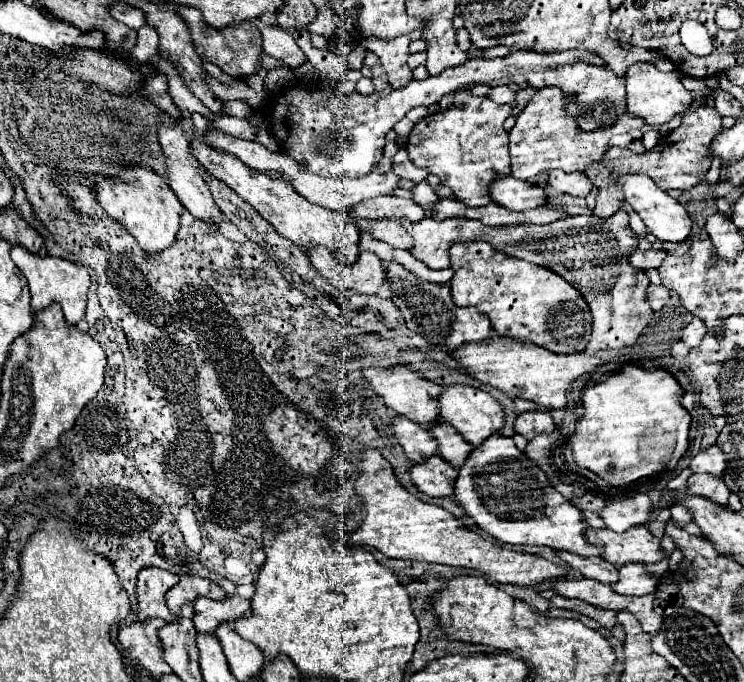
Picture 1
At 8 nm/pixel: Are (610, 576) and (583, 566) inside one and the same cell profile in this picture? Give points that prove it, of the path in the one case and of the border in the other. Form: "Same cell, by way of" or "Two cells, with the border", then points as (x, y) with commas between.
Same cell, by way of (597, 570)

